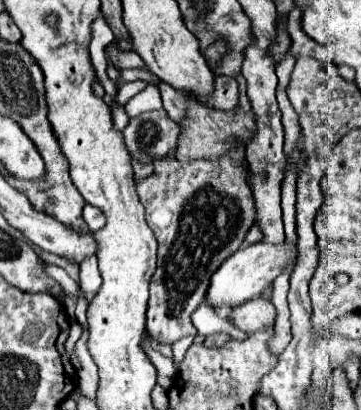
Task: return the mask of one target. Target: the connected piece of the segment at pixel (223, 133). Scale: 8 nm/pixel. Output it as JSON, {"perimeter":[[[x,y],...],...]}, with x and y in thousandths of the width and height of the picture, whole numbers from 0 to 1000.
{"perimeter":[[[670,183],[654,188],[659,202],[659,222],[665,222],[665,241],[659,256],[643,271],[598,271],[587,261],[576,261],[571,251],[548,251],[548,241],[526,241],[526,232],[504,227],[515,241],[515,290],[499,305],[499,334],[493,334],[493,388],[504,398],[521,398],[532,388],[598,388],[609,373],[620,373],[637,354],[632,354],[632,334],[654,329],[665,339],[676,339],[681,349],[698,339],[704,329],[704,276],[693,271],[693,251],[681,237],[681,195]]]}

